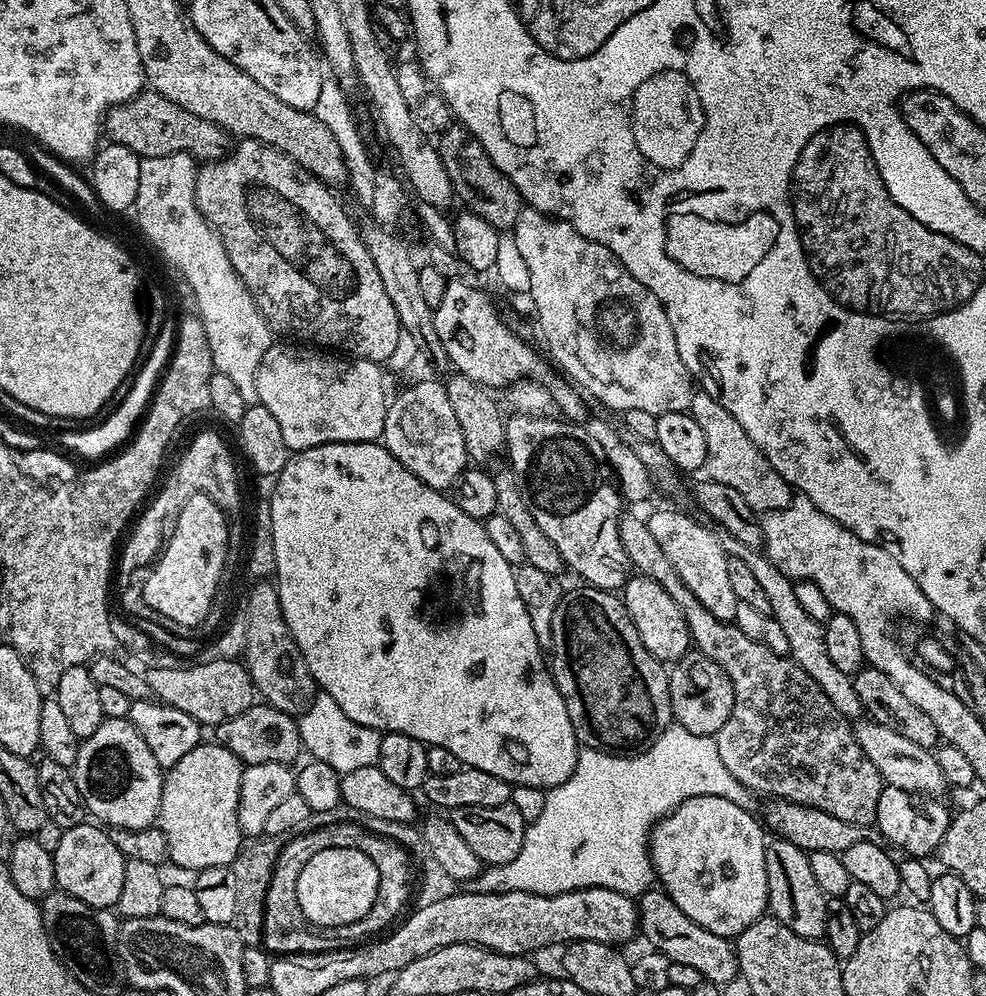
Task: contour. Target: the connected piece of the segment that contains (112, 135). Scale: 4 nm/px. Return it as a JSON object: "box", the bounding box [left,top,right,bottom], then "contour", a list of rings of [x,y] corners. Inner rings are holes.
{"box":[102,90,230,162],"contour":[[[145,90],[133,100],[111,108],[104,115],[102,132],[111,143],[126,146],[141,158],[185,152],[197,162],[211,162],[221,160],[230,151],[230,136],[223,128],[198,118],[198,114],[190,114],[190,110],[182,110],[182,106],[170,102],[170,98],[151,90]]]}

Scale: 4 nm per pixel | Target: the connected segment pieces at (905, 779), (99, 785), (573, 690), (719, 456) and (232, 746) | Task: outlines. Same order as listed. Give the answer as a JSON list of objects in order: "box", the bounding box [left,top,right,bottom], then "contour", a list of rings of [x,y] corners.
[{"box":[853,718,946,798],"contour":[[[864,718],[855,723],[853,727],[856,741],[862,747],[870,762],[878,769],[878,774],[884,779],[885,785],[890,788],[901,788],[913,794],[923,794],[929,798],[939,797],[940,791],[946,788],[942,778],[942,770],[938,770],[935,755],[929,749],[910,742],[902,734],[889,730],[878,721]]]},{"box":[71,718,164,830],"contour":[[[105,718],[102,726],[90,734],[90,738],[82,741],[78,750],[75,768],[71,769],[74,779],[78,782],[78,790],[84,799],[85,809],[97,816],[95,819],[108,828],[125,828],[126,830],[142,830],[151,828],[157,823],[162,802],[162,786],[164,772],[158,766],[158,758],[150,754],[150,746],[142,742],[142,734],[133,726],[132,721],[110,720]]]},{"box":[550,586,673,756],"contour":[[[580,586],[577,592],[565,591],[561,595],[558,610],[554,610],[554,622],[552,623],[550,671],[558,690],[562,694],[562,702],[566,702],[566,714],[570,714],[570,722],[574,726],[576,739],[585,748],[593,748],[599,752],[636,756],[639,752],[645,752],[647,748],[654,746],[654,742],[658,742],[658,738],[665,732],[668,725],[673,723],[668,672],[665,665],[656,660],[654,654],[650,654],[650,650],[646,650],[646,646],[642,646],[642,638],[638,638],[638,630],[634,630],[634,622],[630,622],[630,614],[625,610],[624,601],[619,595],[591,586]]]},{"box":[690,390,792,514],"contour":[[[696,390],[692,394],[690,411],[706,438],[706,462],[702,472],[707,479],[722,486],[731,486],[737,494],[742,494],[746,506],[758,514],[777,512],[792,504],[792,485],[786,482],[786,478],[782,478],[782,474],[778,474],[778,470],[774,470],[774,466],[770,466],[770,462],[766,462],[762,450],[750,442],[750,434],[742,430],[738,418],[734,418],[734,414],[730,414],[722,402],[710,398],[710,394],[703,390]]]},{"box":[214,702,302,766],"contour":[[[263,702],[253,703],[252,707],[242,710],[242,714],[234,714],[234,718],[226,718],[226,722],[215,725],[214,732],[215,743],[230,750],[230,754],[238,757],[240,763],[245,766],[262,762],[291,765],[292,760],[299,761],[301,759],[299,756],[302,756],[297,717]]]}]

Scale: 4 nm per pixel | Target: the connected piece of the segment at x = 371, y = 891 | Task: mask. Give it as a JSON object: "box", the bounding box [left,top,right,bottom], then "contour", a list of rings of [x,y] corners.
{"box":[298,850,378,925],"contour":[[[349,850],[326,851],[314,855],[306,866],[302,866],[298,878],[298,906],[302,906],[302,914],[309,925],[320,924],[353,924],[357,918],[366,915],[372,909],[372,902],[378,894],[378,870],[372,867],[372,860],[366,854]]]}

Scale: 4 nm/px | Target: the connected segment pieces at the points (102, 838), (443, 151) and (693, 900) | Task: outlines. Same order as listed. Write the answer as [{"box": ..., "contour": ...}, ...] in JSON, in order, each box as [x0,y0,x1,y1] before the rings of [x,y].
[{"box":[52,822,125,910],"contour":[[[85,822],[64,829],[62,842],[58,842],[58,850],[52,853],[56,888],[78,898],[78,902],[86,902],[86,906],[91,908],[112,910],[118,902],[118,894],[122,894],[125,859],[118,846],[110,842],[107,831],[91,823]]]},{"box":[438,126,526,230],"contour":[[[449,126],[439,136],[438,151],[442,166],[446,166],[446,174],[450,174],[452,190],[459,203],[461,200],[464,203],[461,205],[467,211],[478,214],[478,218],[486,218],[490,226],[511,230],[518,222],[518,214],[526,206],[514,182],[510,182],[510,178],[506,178],[506,174],[502,174],[494,162],[490,162],[490,154],[486,154],[482,142],[478,142],[478,138],[474,138],[474,134],[470,134],[463,126]]]},{"box":[652,796,769,938],"contour":[[[692,796],[673,812],[657,820],[652,830],[652,870],[659,887],[672,899],[674,906],[686,914],[686,918],[698,922],[698,926],[710,930],[710,934],[735,938],[742,934],[742,930],[746,930],[746,926],[769,911],[765,829],[752,814],[749,809],[721,796]]]}]

